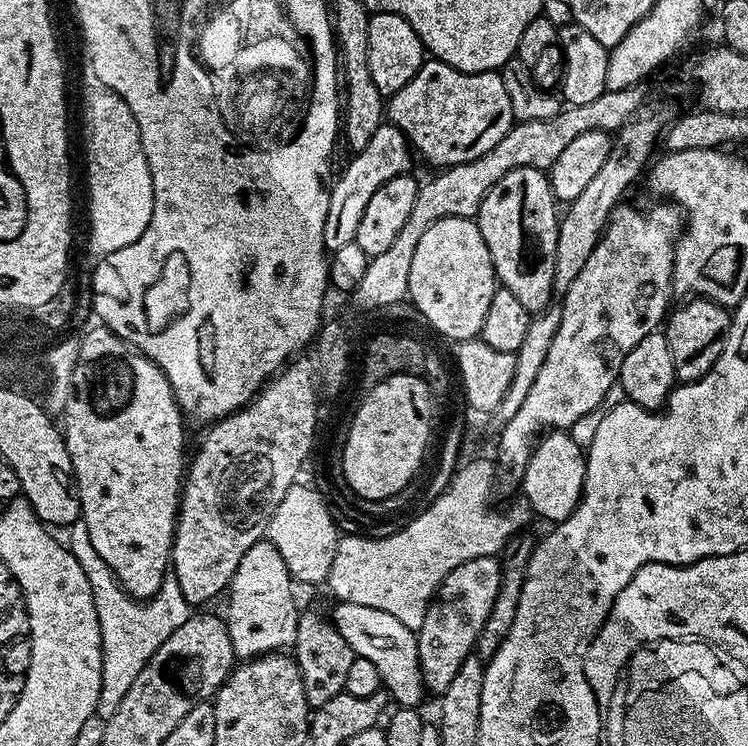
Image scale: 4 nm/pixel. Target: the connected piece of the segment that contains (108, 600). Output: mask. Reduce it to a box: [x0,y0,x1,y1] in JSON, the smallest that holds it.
[66,518,192,722]

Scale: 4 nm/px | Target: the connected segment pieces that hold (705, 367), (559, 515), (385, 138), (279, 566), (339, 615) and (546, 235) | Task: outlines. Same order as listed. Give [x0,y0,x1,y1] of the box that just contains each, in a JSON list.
[[663,298,732,384],[522,430,585,522],[323,122,412,251],[226,538,300,657],[330,601,426,707],[475,168,560,314]]

